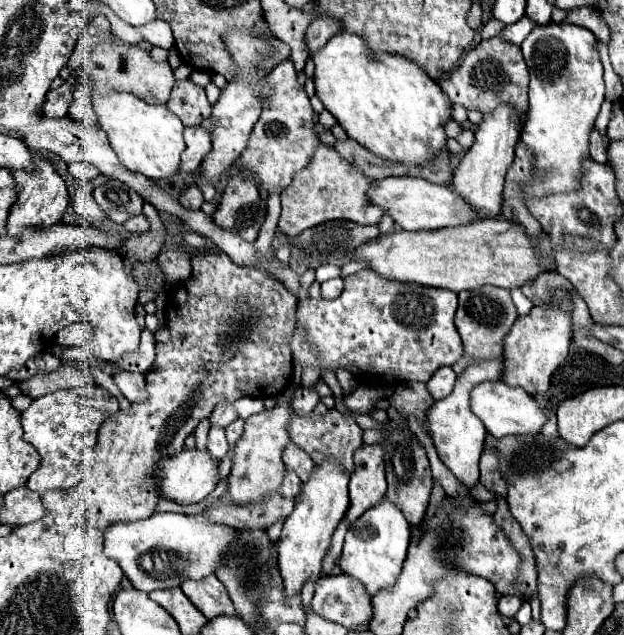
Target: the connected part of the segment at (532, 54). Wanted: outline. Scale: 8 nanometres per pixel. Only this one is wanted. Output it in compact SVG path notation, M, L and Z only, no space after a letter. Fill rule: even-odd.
M550 23L536 27L520 47L530 69L530 107L526 123L522 127L522 143L534 153L536 161L532 179L520 185L522 201L528 201L542 199L552 193L568 193L580 187L582 161L588 157L590 133L594 131L594 121L604 103L604 67L596 49L594 33L570 23Z

